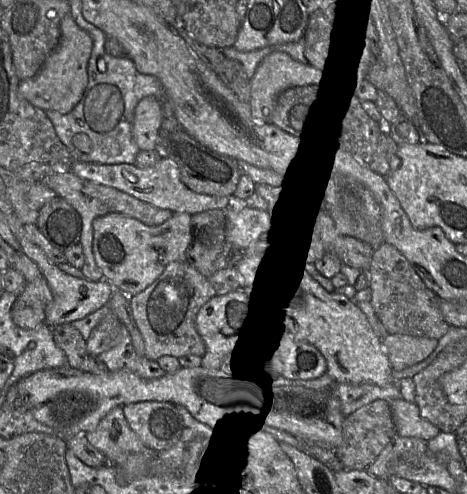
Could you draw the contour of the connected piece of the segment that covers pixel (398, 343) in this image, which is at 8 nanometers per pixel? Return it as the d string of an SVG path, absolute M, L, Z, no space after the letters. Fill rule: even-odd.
M386 333L380 338L392 371L400 371L427 358L436 339L413 334Z

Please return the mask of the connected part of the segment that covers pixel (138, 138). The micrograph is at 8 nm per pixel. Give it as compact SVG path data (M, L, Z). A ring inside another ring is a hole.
M154 96L140 100L134 112L133 138L140 150L156 150L162 127L162 107Z

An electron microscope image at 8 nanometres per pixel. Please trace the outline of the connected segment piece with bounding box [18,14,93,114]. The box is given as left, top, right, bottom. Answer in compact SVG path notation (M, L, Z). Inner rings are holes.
M67 14L60 23L58 45L35 76L20 81L19 95L33 106L44 111L53 110L61 114L69 113L82 98L88 84L87 65L92 47L91 36L76 24L70 14Z

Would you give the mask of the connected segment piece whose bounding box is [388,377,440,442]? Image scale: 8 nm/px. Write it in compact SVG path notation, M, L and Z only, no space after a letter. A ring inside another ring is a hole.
M411 378L395 381L401 398L389 401L397 436L415 437L426 442L438 435L440 430L423 418L415 401L415 385Z

